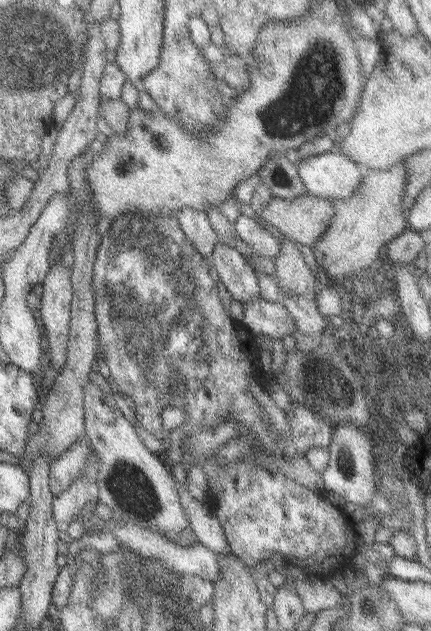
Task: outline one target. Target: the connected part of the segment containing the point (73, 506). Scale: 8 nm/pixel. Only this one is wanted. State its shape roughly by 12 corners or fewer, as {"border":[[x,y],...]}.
{"border":[[78,477],[54,497],[53,517],[66,530],[80,510],[97,502],[97,481]]}

